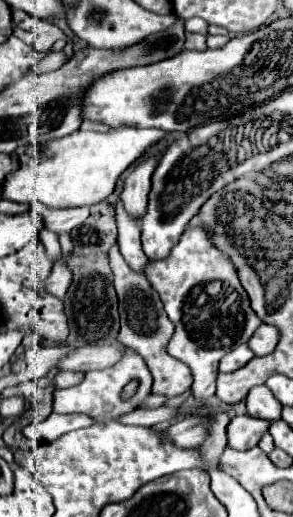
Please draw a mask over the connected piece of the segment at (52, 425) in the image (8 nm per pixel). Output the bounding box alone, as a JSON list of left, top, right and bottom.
[24,413,94,441]

